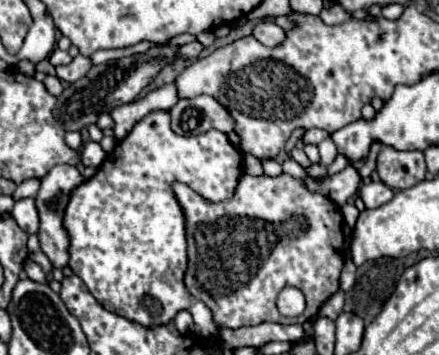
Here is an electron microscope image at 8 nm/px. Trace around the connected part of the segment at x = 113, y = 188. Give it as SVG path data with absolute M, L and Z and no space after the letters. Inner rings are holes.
M164 110L150 112L130 134L106 156L98 172L70 192L64 210L64 230L68 232L68 266L88 286L90 294L110 312L116 312L144 328L164 326L174 320L180 310L190 308L192 296L184 288L186 270L186 232L184 214L176 202L170 184L180 180L210 202L228 200L242 174L242 152L234 148L220 130L200 136L178 136L170 128L170 114Z

